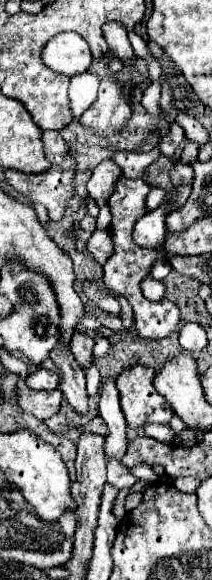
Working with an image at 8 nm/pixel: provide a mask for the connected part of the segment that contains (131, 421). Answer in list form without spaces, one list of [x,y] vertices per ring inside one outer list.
[[[129,367],[117,377],[117,391],[127,425],[135,431],[147,423],[169,423],[173,411],[153,387],[155,371],[149,367]]]

